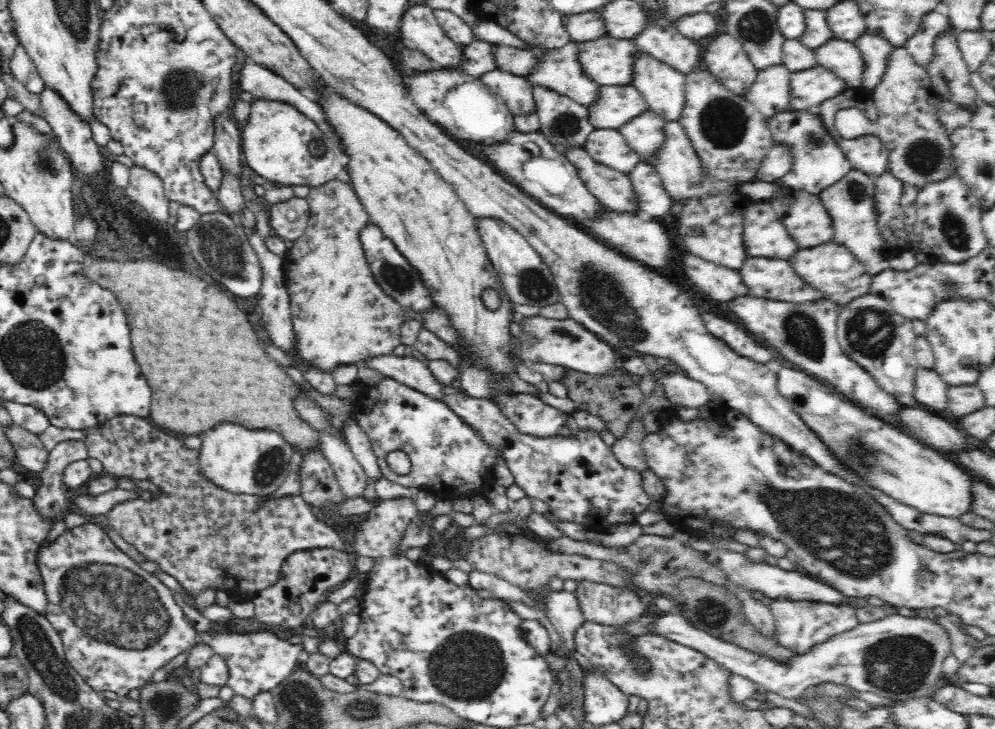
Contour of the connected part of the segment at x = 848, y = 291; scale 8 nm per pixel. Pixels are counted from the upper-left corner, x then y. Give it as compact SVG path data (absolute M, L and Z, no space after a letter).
M831 241L816 247L804 248L794 254L790 261L794 263L794 269L800 273L800 276L824 290L824 293L828 293L829 300L841 306L870 292L873 275L868 273L866 263L860 261L858 255L854 255L842 244Z

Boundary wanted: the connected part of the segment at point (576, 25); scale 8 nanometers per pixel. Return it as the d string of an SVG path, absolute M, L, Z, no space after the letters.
M604 11L584 12L580 14L564 15L565 29L571 40L579 43L594 42L598 38L608 35Z

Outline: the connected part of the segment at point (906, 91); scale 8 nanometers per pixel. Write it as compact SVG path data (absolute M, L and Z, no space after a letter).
M905 47L894 48L890 56L890 64L882 76L882 82L873 90L873 101L878 114L875 120L870 120L860 109L838 109L831 118L836 138L850 140L865 134L876 135L887 150L887 167L903 183L916 187L919 191L948 181L957 175L957 166L953 159L954 143L946 125L940 119L940 109L936 105L937 94L927 70L914 64L913 58Z

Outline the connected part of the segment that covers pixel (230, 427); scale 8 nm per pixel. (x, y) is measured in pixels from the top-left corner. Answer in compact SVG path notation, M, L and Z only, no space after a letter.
M222 424L200 436L197 471L215 488L230 494L263 497L274 493L287 477L295 450L277 432L254 432L238 424Z

